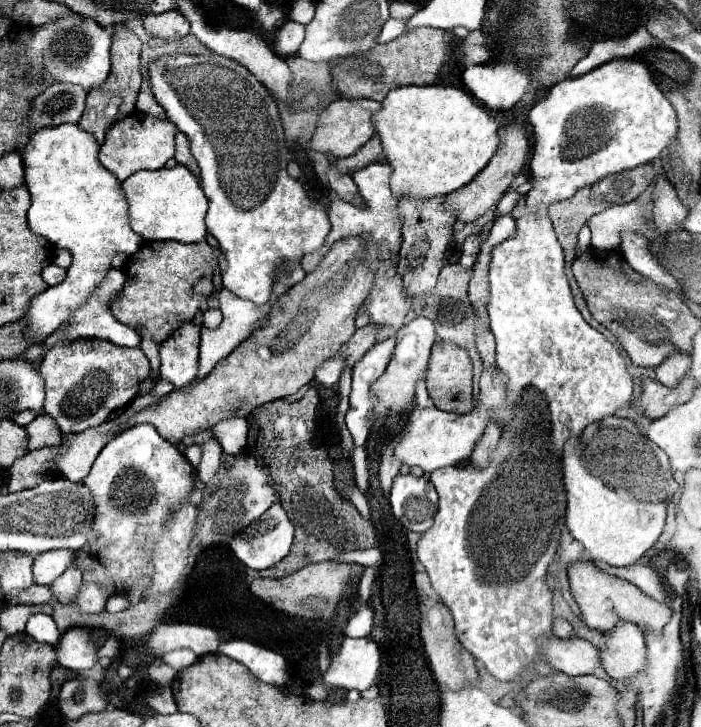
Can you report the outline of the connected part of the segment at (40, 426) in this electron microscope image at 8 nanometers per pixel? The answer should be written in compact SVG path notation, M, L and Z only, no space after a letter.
M39 414L27 426L27 434L29 434L29 450L37 450L45 446L61 446L63 440L57 422L47 414Z

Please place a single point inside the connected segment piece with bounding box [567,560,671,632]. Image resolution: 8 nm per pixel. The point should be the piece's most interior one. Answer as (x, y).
(603, 599)

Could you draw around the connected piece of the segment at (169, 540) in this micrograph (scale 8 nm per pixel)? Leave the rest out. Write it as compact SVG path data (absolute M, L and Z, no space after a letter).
M137 424L117 434L99 452L89 476L83 480L93 494L95 504L95 538L89 542L89 546L75 552L75 562L83 570L83 582L101 582L101 586L109 586L109 596L115 596L121 594L121 590L129 590L129 586L133 586L141 574L149 574L149 586L145 586L143 600L159 600L159 596L175 590L187 566L191 540L199 518L199 508L185 502L185 498L189 498L189 490L193 490L193 482L197 482L195 468L173 444L161 438L151 424Z

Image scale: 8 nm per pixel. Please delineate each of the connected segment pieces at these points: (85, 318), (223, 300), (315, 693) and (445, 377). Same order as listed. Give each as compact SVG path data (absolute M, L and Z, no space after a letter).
M119 268L109 270L109 274L103 278L101 286L99 286L97 292L89 298L89 302L87 302L85 306L77 308L77 310L73 312L73 316L69 318L69 322L65 322L65 326L69 326L71 330L69 330L69 334L63 336L59 342L61 342L61 344L69 344L69 342L73 342L73 340L77 340L77 338L101 338L101 340L109 340L109 342L113 342L113 344L117 344L117 346L139 346L139 344L141 344L141 336L137 334L137 330L131 328L131 326L125 326L125 324L117 322L117 320L113 318L111 310L109 310L109 302L121 292L123 282L125 282L125 272L123 272L123 270L119 270Z
M281 276L281 282L277 282L277 286L273 286L273 298L267 302L267 306L257 306L251 300L239 298L229 290L221 290L217 294L219 300L219 308L223 312L223 322L221 326L217 326L217 330L209 330L209 328L201 328L201 354L199 354L199 374L197 378L205 378L209 374L209 370L213 370L213 366L223 360L227 354L231 354L235 350L237 344L241 344L245 338L249 338L249 334L253 332L253 326L257 326L257 322L261 322L261 318L265 318L265 314L269 314L269 306L273 306L273 302L277 302L277 298L281 298L281 294L289 292L289 282L285 282L285 276Z
M343 638L341 648L337 654L331 656L329 670L321 676L321 680L309 686L305 692L313 700L325 700L325 690L329 688L345 688L345 690L365 690L377 682L379 676L379 646L371 638Z
M441 340L433 344L433 354L429 360L429 370L427 370L427 392L433 404L439 410L447 412L457 412L457 414L467 414L473 408L473 366L467 350L461 346Z

